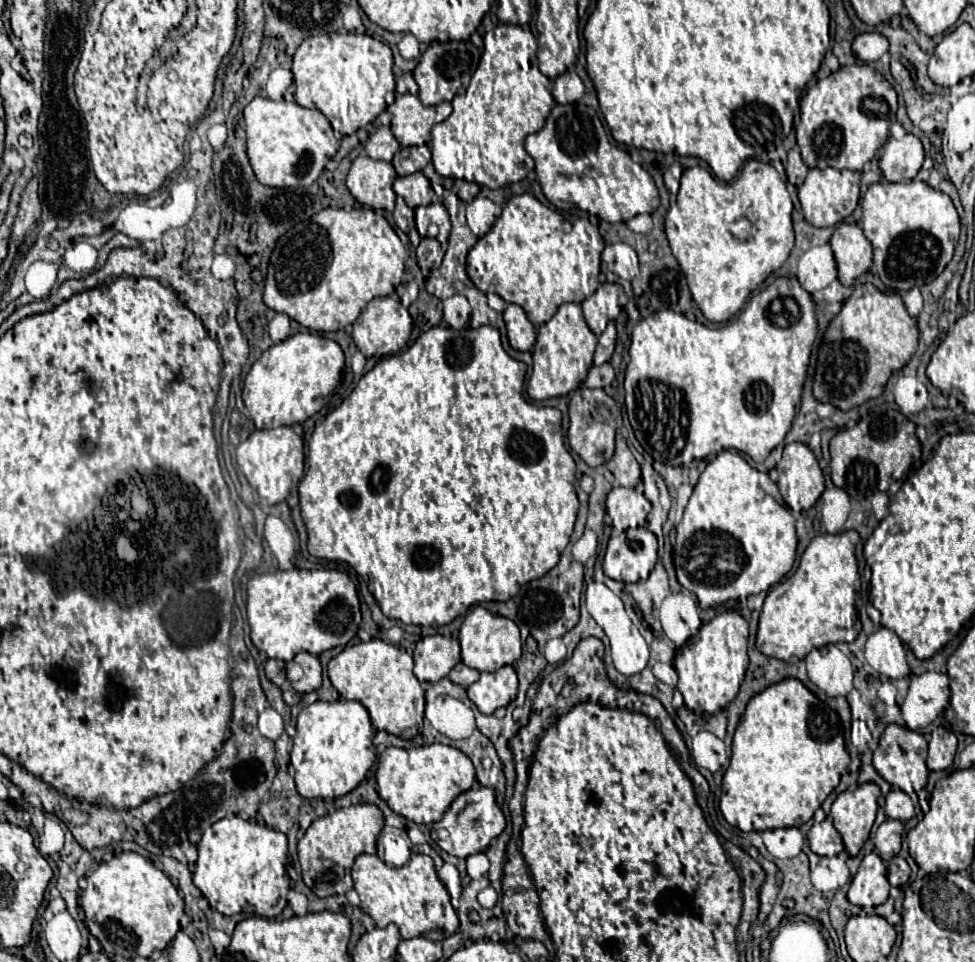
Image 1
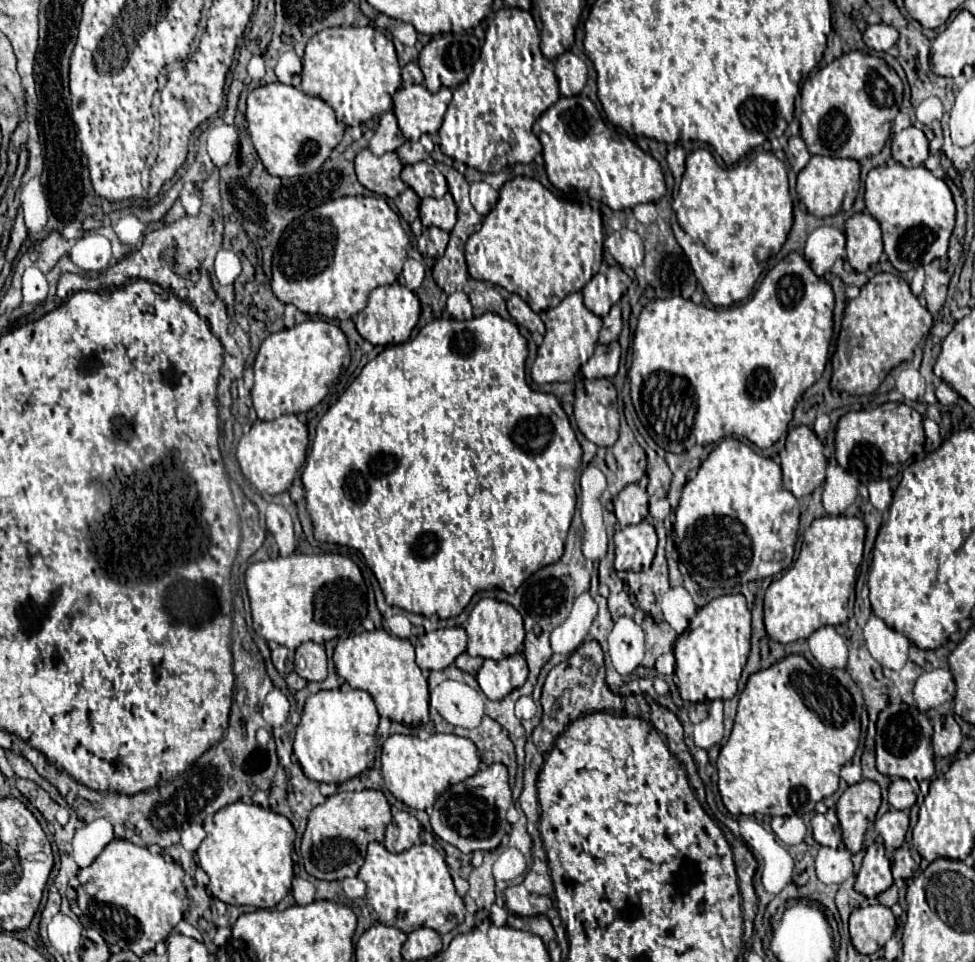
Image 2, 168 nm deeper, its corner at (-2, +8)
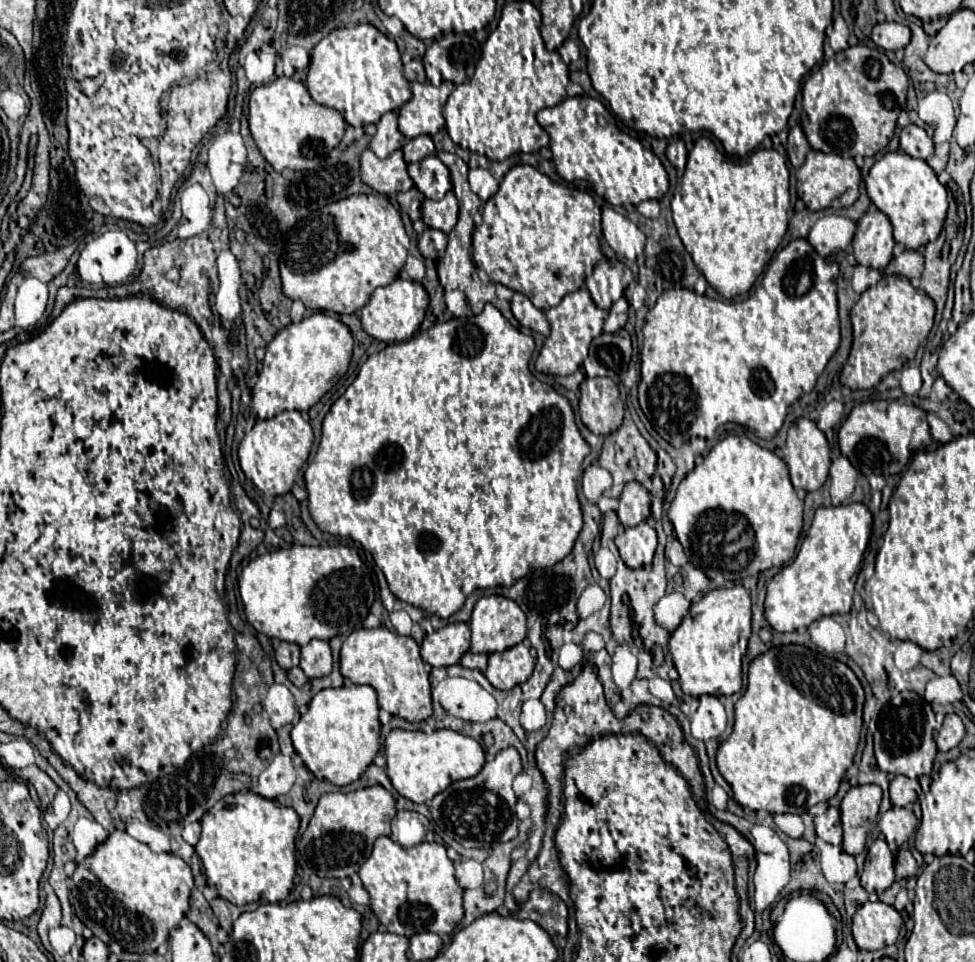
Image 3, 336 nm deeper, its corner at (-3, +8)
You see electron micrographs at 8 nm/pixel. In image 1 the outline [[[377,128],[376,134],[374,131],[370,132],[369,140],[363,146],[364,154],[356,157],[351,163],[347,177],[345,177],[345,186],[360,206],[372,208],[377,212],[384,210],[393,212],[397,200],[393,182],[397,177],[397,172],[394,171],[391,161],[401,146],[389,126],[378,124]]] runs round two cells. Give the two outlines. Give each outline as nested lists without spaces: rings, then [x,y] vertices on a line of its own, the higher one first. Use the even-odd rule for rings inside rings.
[[[378,124],[377,128],[376,134],[374,134],[374,131],[370,132],[369,140],[363,146],[364,154],[373,160],[391,162],[401,146],[389,126]]]
[[[363,154],[351,163],[345,177],[345,186],[360,206],[377,212],[393,212],[397,200],[393,189],[396,177],[397,172],[391,162],[373,160]]]

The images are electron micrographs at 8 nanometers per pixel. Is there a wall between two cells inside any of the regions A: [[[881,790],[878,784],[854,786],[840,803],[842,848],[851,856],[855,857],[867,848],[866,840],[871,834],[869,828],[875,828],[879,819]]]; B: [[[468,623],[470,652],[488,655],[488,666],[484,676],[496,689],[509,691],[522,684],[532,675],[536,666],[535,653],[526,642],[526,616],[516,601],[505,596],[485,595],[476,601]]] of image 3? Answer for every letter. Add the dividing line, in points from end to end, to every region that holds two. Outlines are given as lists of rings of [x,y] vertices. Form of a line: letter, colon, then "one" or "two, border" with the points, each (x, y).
A: one
B: two, border (525, 642), (517, 643), (500, 652), (494, 651), (488, 655)

